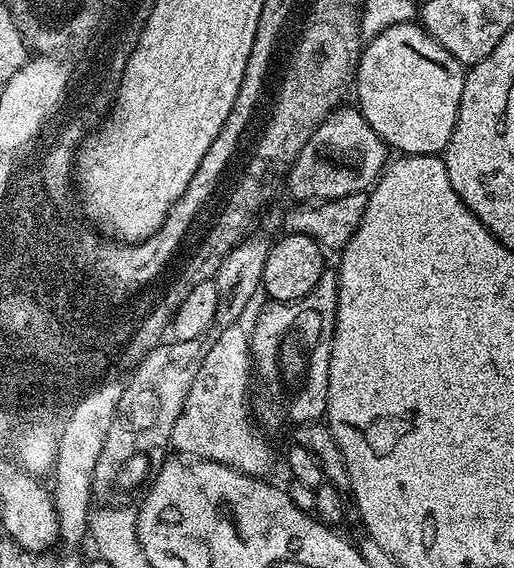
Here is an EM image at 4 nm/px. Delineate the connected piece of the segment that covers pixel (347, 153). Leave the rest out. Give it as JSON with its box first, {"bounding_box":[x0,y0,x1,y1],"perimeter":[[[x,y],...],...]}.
{"bounding_box":[286,107,390,202],"perimeter":[[[337,107],[321,124],[314,134],[310,134],[310,142],[302,146],[302,154],[292,163],[286,177],[286,188],[296,202],[323,202],[337,200],[346,194],[368,192],[383,173],[390,160],[390,149],[376,131],[364,121],[364,116],[355,107]]]}

